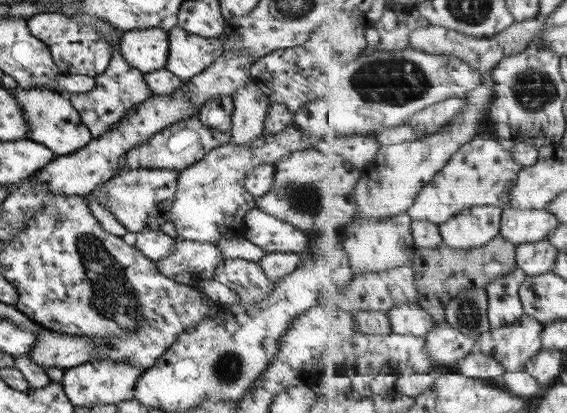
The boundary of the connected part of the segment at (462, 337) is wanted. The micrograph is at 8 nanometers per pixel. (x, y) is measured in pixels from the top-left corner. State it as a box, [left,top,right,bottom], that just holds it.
[424,319,478,368]

